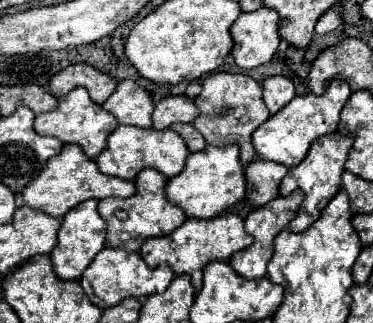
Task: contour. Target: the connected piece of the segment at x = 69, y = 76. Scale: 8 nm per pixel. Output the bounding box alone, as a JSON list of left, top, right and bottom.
[49,63,117,105]

